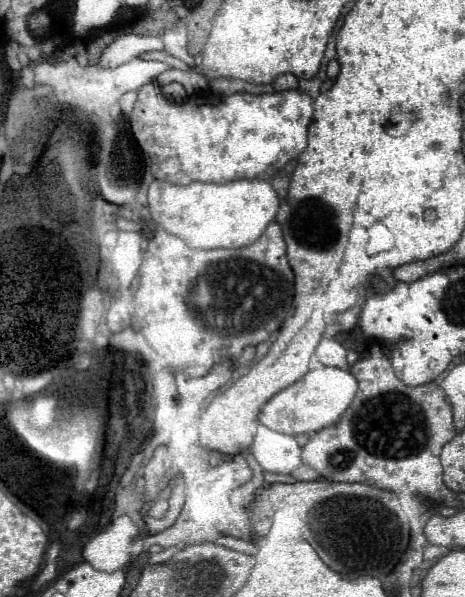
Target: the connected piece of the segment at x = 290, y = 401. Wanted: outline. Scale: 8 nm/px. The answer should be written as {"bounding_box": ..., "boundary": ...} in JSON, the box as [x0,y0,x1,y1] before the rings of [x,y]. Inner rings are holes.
{"bounding_box":[258,368,358,434],"boundary":[[[316,368],[310,370],[302,380],[294,382],[292,386],[280,390],[276,396],[272,396],[260,410],[258,420],[282,434],[310,434],[318,432],[326,426],[332,426],[340,420],[340,416],[346,412],[346,408],[352,404],[352,398],[358,390],[358,382],[352,376],[352,372],[342,368]]]}

